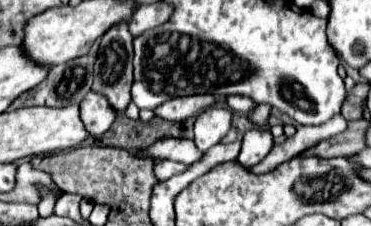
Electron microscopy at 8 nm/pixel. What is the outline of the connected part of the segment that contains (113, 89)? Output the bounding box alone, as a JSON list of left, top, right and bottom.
[93,22,133,112]

